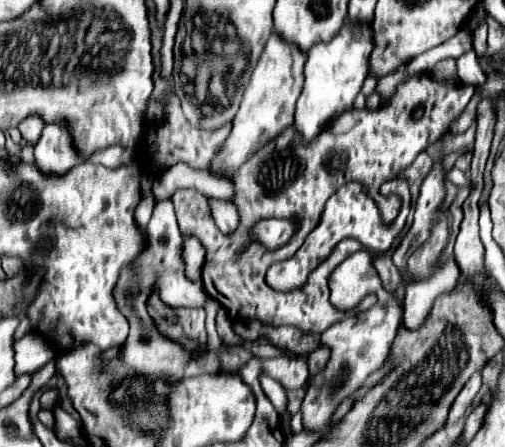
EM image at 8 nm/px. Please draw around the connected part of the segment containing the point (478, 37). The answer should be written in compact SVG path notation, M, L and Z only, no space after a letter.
M482 21L482 25L480 25L480 29L474 31L474 41L472 41L472 45L474 45L474 51L476 51L478 59L482 59L484 53L486 53L486 23L484 23L484 21Z

